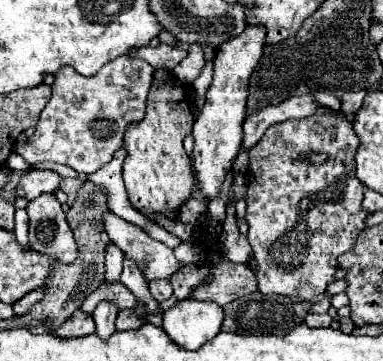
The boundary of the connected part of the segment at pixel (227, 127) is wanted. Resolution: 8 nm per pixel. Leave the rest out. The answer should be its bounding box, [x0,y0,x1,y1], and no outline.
[192,26,266,200]

